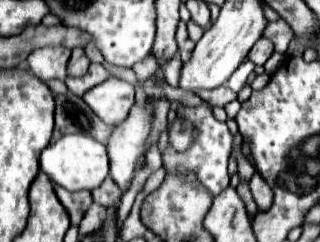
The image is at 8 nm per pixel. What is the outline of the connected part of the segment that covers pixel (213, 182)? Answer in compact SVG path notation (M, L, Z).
M209 105L179 107L179 115L185 119L185 125L197 129L199 135L193 141L193 147L189 147L189 151L185 151L185 153L177 153L177 151L173 151L173 147L167 147L167 151L163 153L163 165L165 165L167 171L179 171L179 173L195 171L195 175L199 177L199 181L203 183L203 187L209 189L211 195L219 195L225 187L229 187L227 161L229 161L231 143L233 143L231 131L229 131L229 127L225 123L221 123L221 121L217 121L213 117Z

